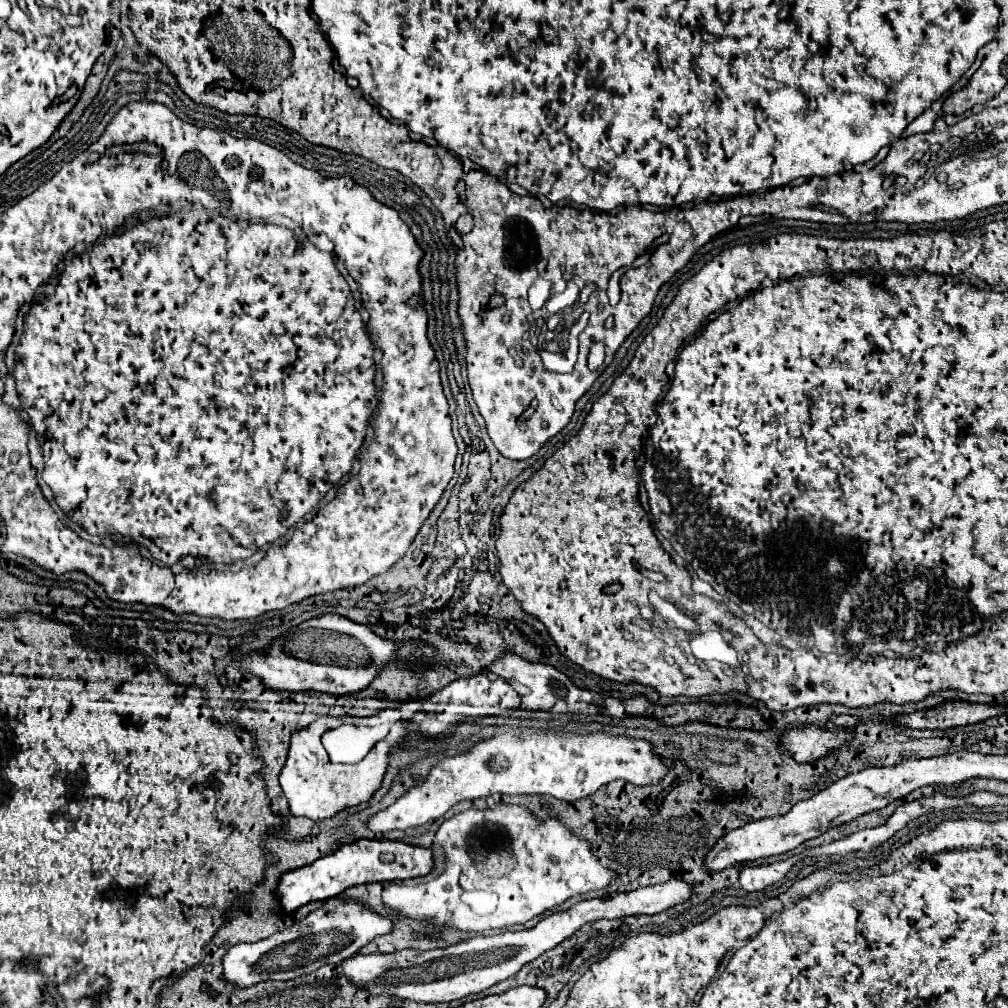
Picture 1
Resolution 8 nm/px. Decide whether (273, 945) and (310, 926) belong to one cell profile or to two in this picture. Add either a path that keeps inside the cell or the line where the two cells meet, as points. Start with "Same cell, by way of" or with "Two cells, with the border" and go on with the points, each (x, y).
Same cell, by way of (290, 936)

